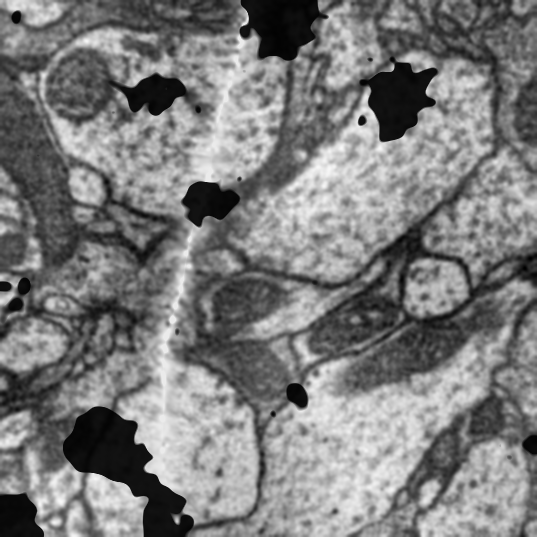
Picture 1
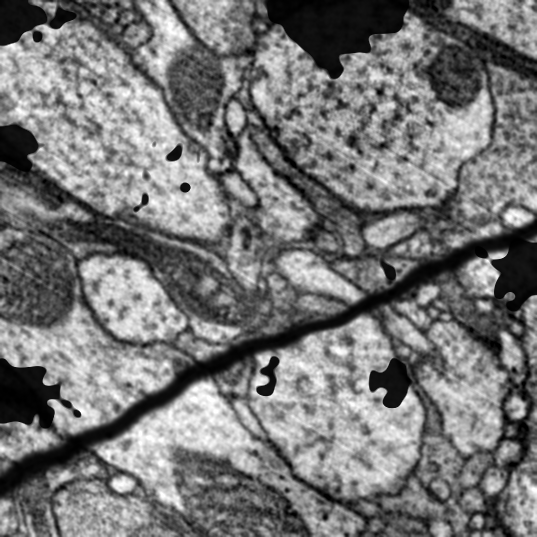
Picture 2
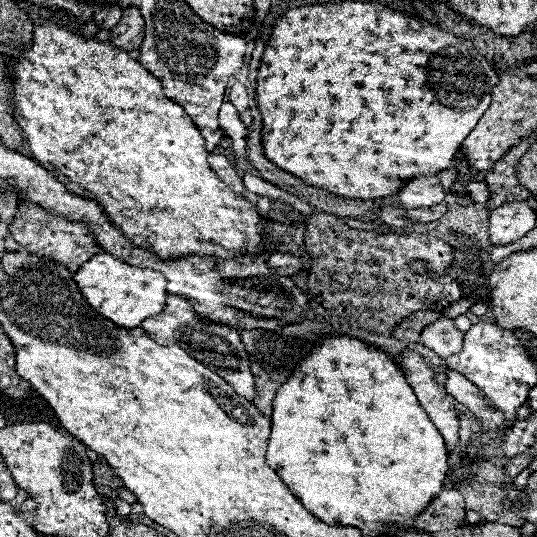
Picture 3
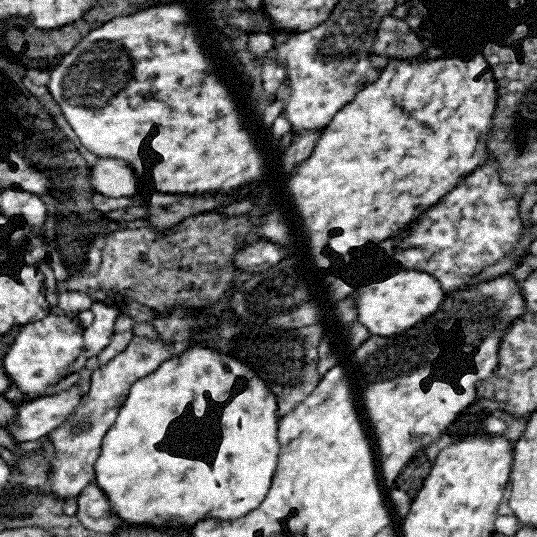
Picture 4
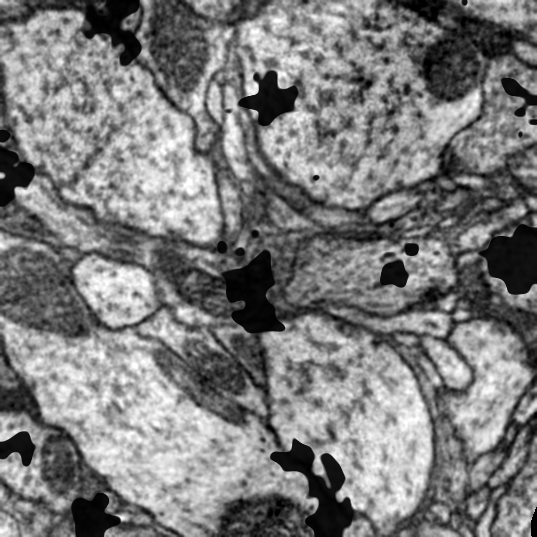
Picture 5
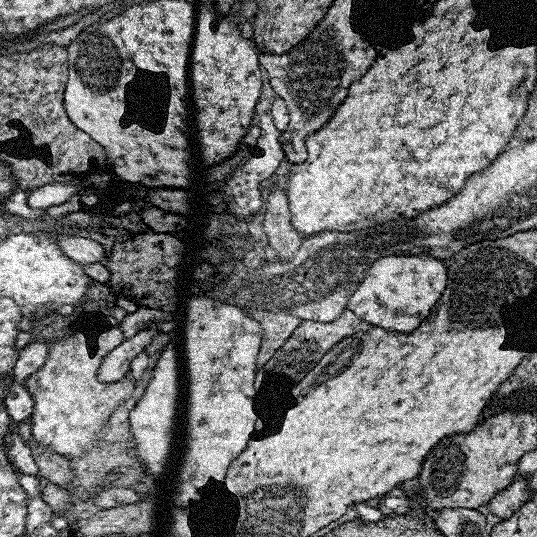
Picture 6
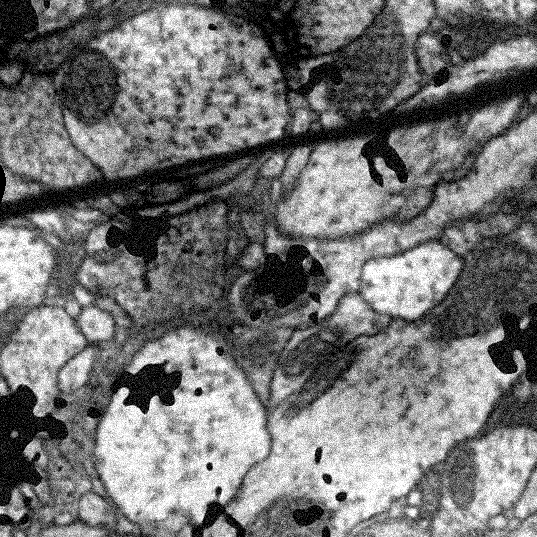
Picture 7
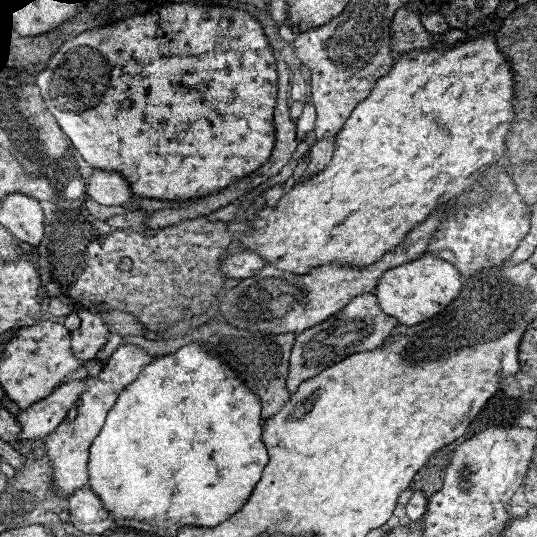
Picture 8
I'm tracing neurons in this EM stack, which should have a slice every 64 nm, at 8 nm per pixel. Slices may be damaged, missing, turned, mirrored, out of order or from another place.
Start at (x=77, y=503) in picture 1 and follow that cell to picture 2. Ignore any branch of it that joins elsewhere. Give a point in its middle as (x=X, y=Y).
(x=440, y=490)

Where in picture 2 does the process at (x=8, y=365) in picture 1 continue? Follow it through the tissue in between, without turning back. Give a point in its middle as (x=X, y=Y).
(x=470, y=395)

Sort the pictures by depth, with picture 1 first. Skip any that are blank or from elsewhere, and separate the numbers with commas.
1, 4, 8, 3, 7, 5, 6, 2

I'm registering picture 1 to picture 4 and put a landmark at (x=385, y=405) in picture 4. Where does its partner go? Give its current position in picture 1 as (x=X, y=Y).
(x=414, y=392)

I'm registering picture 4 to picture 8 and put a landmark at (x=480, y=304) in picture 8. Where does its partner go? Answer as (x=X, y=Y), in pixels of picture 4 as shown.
(x=461, y=312)

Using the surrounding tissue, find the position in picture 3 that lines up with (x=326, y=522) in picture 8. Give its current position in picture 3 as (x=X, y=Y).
(x=210, y=522)

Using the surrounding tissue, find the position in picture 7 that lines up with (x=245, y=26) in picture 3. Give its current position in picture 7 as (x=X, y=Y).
(x=298, y=45)

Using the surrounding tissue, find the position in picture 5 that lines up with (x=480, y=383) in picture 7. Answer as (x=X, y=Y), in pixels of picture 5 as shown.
(x=54, y=382)

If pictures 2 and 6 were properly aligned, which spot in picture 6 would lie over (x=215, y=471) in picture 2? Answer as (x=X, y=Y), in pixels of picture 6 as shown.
(x=284, y=481)

